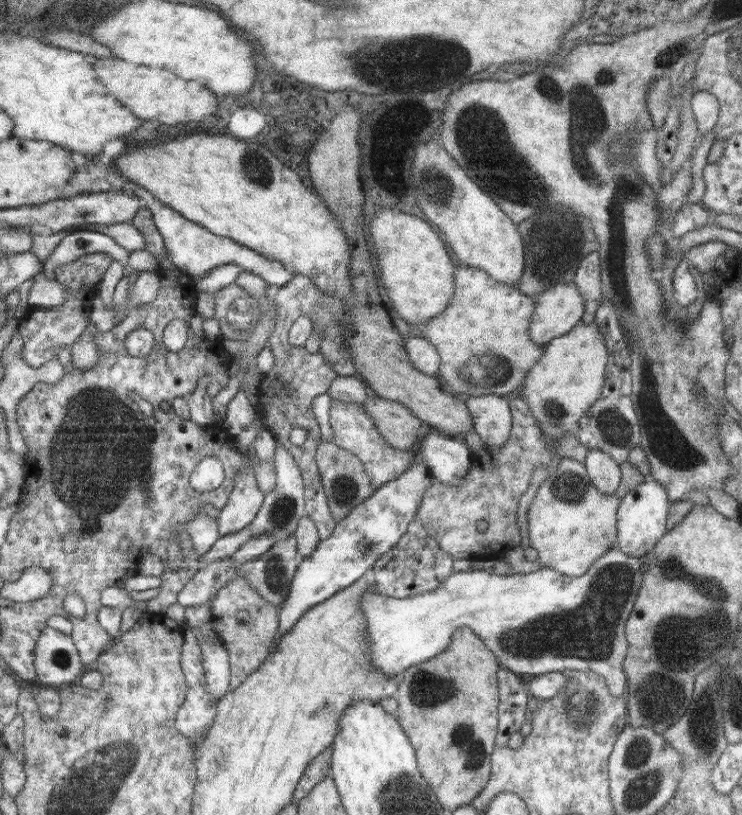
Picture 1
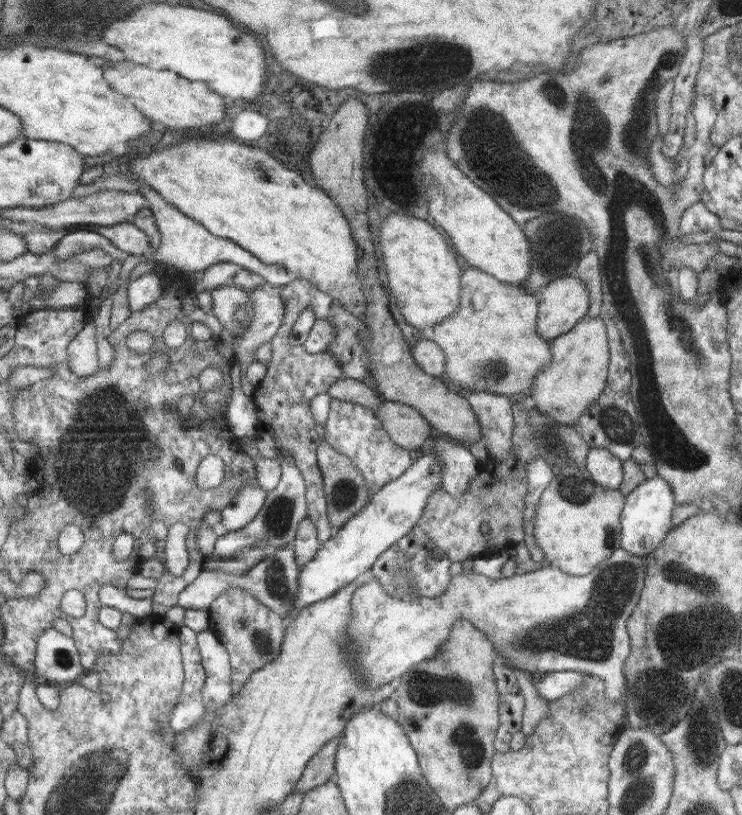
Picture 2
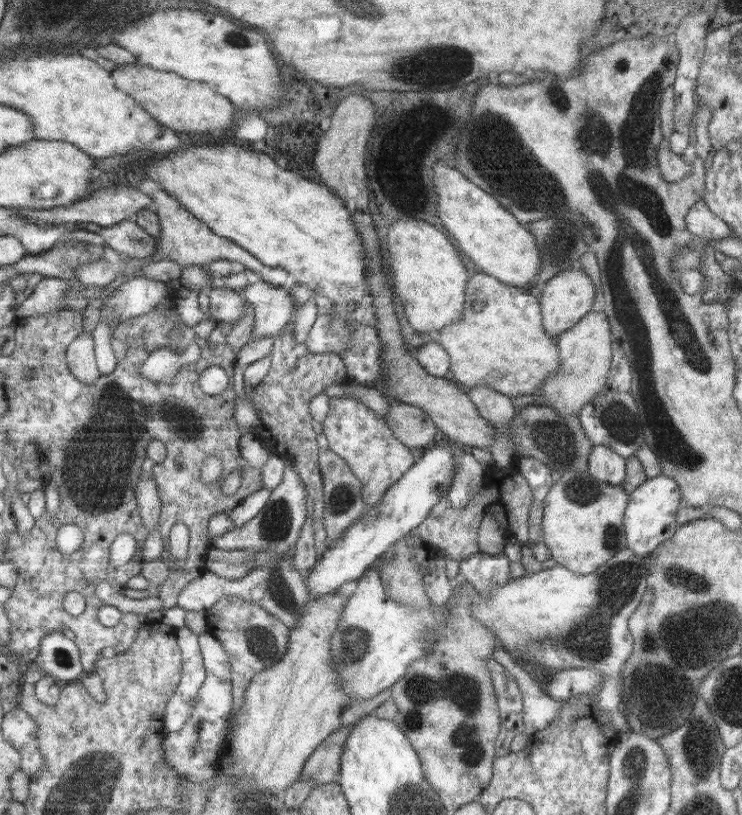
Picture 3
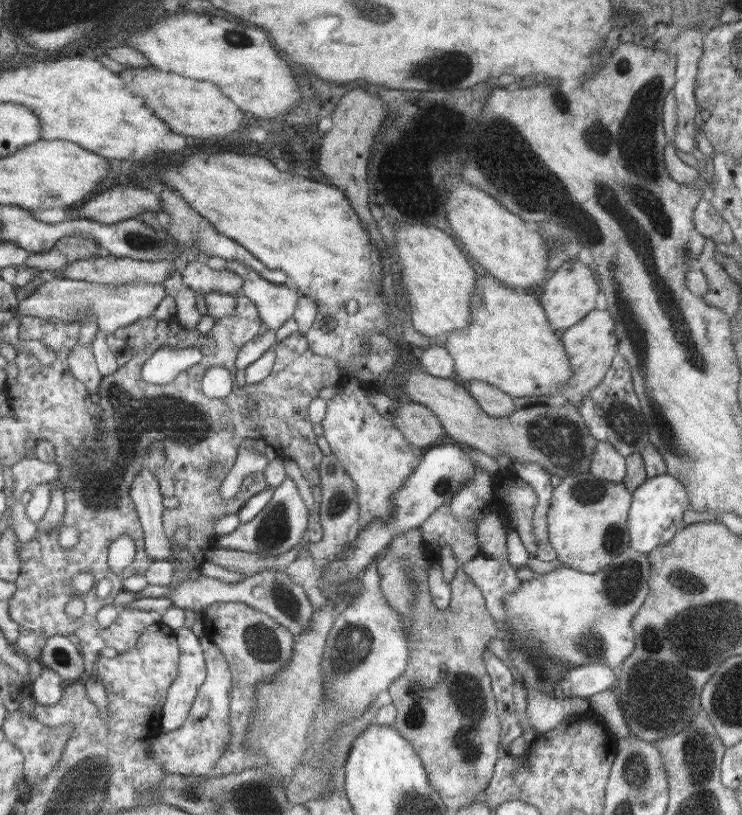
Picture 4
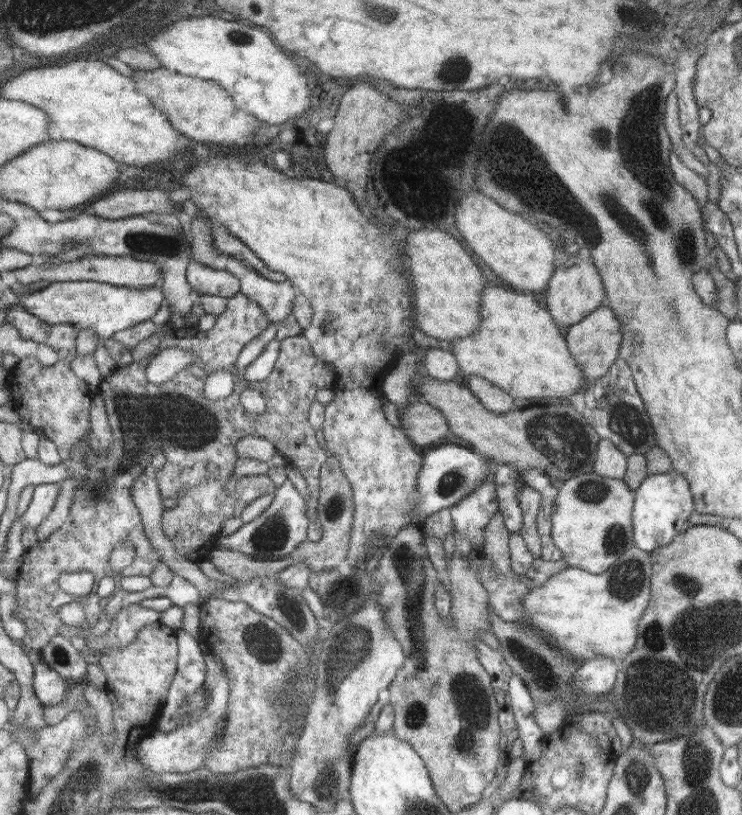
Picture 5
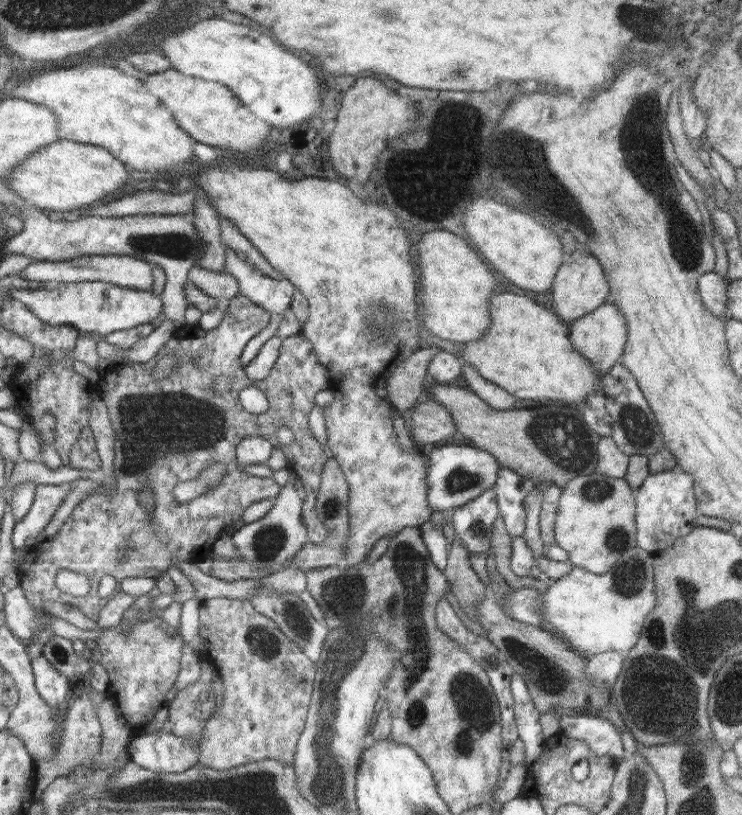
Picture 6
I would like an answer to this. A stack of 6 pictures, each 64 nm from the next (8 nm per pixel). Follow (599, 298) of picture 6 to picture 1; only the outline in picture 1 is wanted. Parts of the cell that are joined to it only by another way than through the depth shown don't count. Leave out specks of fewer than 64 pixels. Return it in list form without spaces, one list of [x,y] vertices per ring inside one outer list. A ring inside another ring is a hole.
[[[559,282],[535,296],[535,312],[529,324],[529,336],[547,346],[553,338],[571,332],[587,312],[585,298],[575,282]]]

